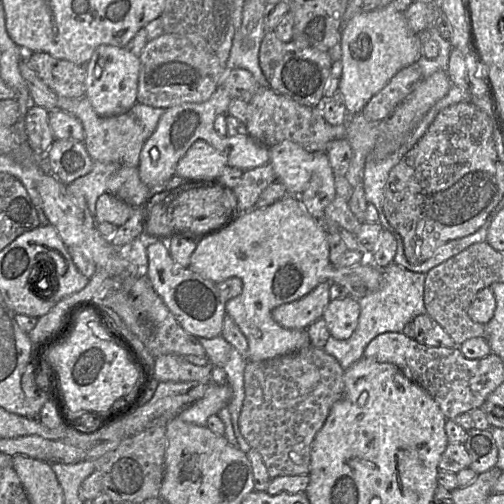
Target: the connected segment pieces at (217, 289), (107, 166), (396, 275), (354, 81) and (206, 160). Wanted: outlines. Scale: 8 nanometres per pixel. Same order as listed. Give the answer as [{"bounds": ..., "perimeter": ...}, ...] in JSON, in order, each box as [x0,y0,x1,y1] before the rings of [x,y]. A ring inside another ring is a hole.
[{"bounds":[146,241,242,339],"perimeter":[[[156,241],[147,246],[146,253],[148,258],[146,276],[181,327],[197,338],[211,339],[220,336],[227,315],[225,304],[242,292],[242,281],[237,277],[230,277],[215,283],[189,267],[181,267],[171,257],[167,243]]]},{"bounds":[67,161,120,217],"perimeter":[[[95,161],[91,171],[67,185],[68,193],[83,195],[93,217],[96,214],[96,201],[100,195],[107,192],[107,180],[120,167],[118,163],[102,163]]]},{"bounds":[322,212,494,370],"perimeter":[[[494,212],[476,232],[446,242],[438,247],[428,260],[421,264],[412,264],[406,259],[402,238],[395,232],[390,231],[397,242],[397,249],[393,262],[384,268],[380,268],[383,277],[382,286],[377,291],[358,299],[360,315],[358,325],[352,335],[346,340],[338,340],[330,335],[322,349],[327,354],[333,356],[344,370],[347,370],[363,357],[366,346],[376,336],[385,332],[401,333],[404,326],[408,322],[412,322],[414,317],[426,313],[424,305],[426,273],[433,267],[457,255],[470,245],[478,242],[486,242],[487,232],[493,220],[493,215]]]},{"bounds":[338,3,422,115],"perimeter":[[[389,3],[355,15],[341,29],[342,73],[338,92],[343,97],[348,115],[359,113],[372,96],[378,93],[402,68],[422,56],[422,39],[414,32],[403,13]]]},{"bounds":[175,139,225,179],"perimeter":[[[198,139],[177,163],[175,174],[185,179],[211,179],[218,177],[225,166],[225,156]]]}]

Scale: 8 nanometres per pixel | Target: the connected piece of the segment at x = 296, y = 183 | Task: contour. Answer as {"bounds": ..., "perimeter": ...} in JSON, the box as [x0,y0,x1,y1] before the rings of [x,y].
{"bounds":[269,141,313,196],"perimeter":[[[283,141],[269,147],[269,155],[277,181],[286,187],[289,195],[299,196],[311,178],[313,153],[297,143]]]}

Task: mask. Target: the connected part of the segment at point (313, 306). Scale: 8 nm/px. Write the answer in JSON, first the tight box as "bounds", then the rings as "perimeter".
{"bounds":[273,282,330,329],"perimeter":[[[330,282],[319,283],[303,297],[273,309],[273,319],[282,327],[306,329],[311,323],[321,318],[330,302]]]}

